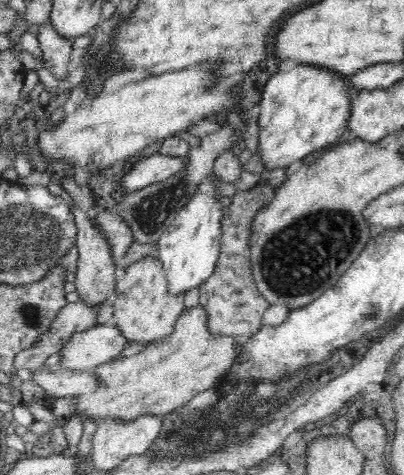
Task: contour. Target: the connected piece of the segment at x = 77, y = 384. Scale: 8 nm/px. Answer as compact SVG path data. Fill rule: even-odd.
M63 367L46 370L31 370L35 384L43 388L49 401L59 398L77 397L89 393L95 388L93 374L88 371L69 370Z

